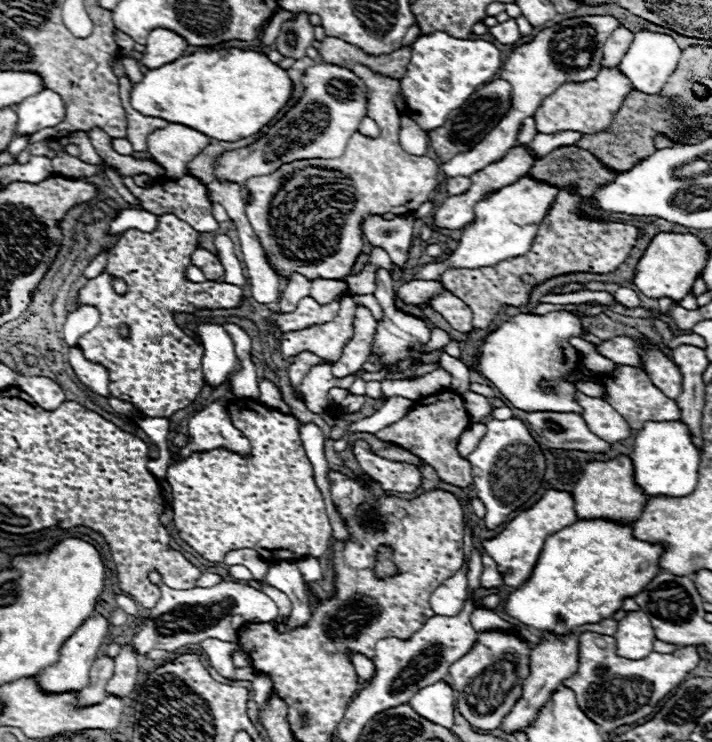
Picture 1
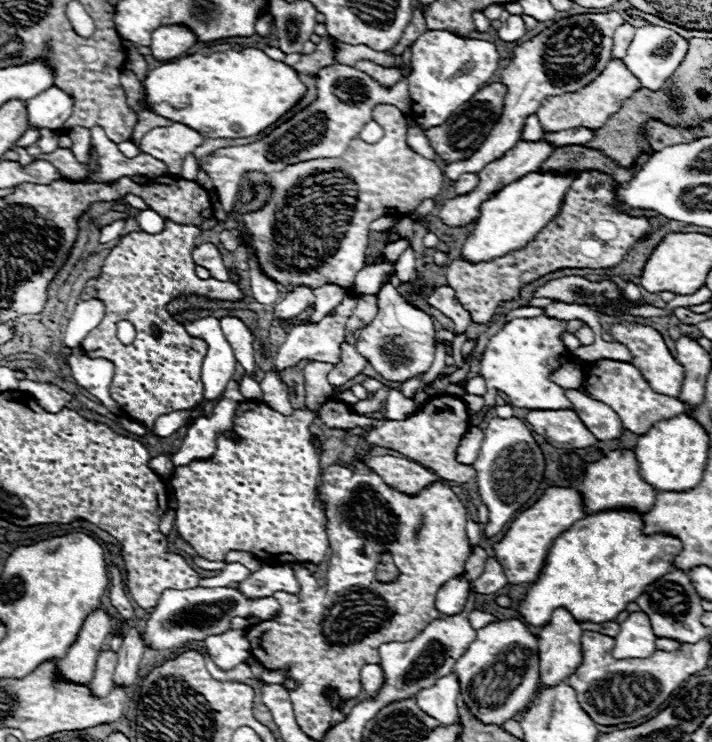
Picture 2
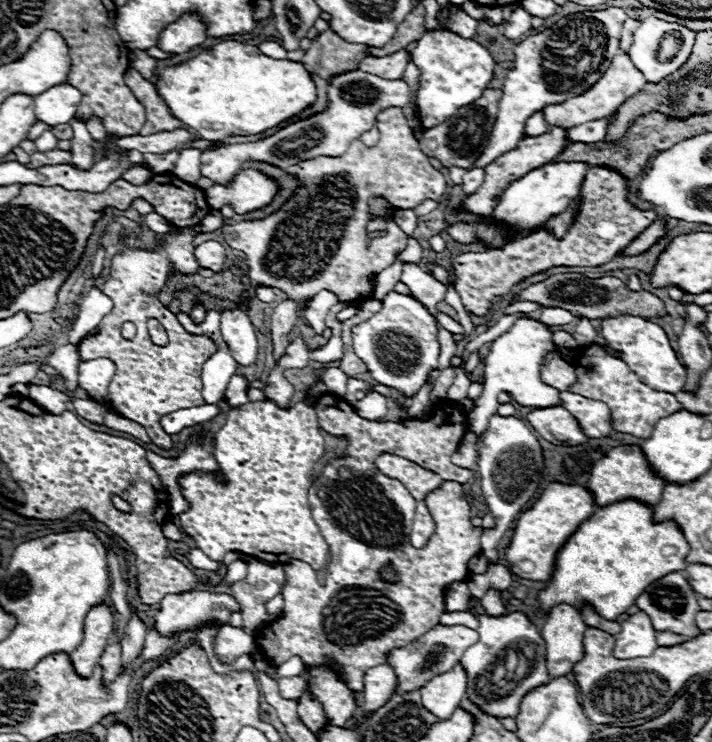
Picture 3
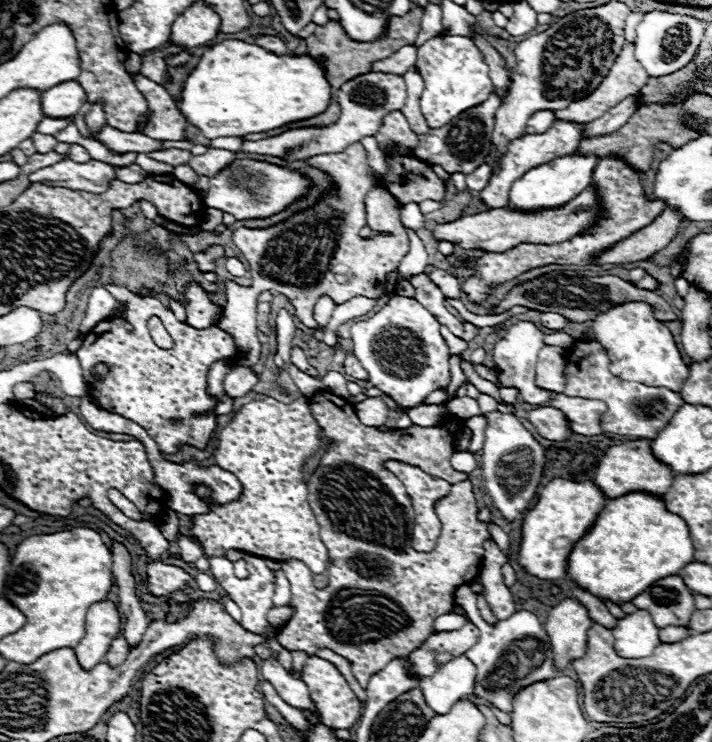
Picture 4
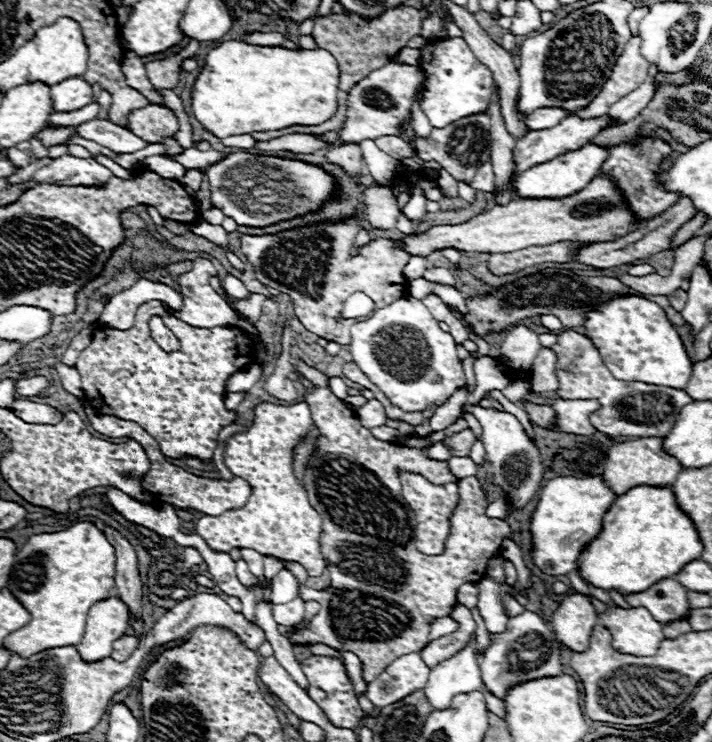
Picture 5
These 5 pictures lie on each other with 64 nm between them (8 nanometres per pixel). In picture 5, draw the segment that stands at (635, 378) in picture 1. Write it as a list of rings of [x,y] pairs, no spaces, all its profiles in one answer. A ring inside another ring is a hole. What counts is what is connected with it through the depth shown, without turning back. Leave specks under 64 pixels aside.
[[[564,332],[558,336],[558,344],[552,346],[558,354],[556,364],[556,376],[560,382],[560,388],[556,394],[566,400],[598,400],[602,408],[590,416],[596,430],[612,436],[634,436],[634,438],[648,438],[648,436],[664,436],[674,426],[676,416],[680,408],[692,398],[684,390],[674,390],[666,386],[650,386],[644,382],[620,382],[616,380],[606,364],[602,362],[596,346],[576,334],[576,332]]]

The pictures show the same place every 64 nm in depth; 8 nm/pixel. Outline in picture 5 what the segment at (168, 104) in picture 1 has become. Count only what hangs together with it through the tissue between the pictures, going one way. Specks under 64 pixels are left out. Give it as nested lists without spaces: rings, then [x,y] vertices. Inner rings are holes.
[[[240,40],[222,42],[208,52],[208,62],[192,86],[190,112],[216,138],[278,130],[294,124],[320,124],[336,112],[338,64],[326,50],[286,50],[270,46],[254,46]]]

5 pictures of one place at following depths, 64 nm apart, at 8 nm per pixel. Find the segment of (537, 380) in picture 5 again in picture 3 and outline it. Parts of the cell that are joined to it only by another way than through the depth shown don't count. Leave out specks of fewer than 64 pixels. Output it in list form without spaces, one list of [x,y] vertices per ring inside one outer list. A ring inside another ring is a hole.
[[[554,352],[542,366],[542,380],[554,388],[568,390],[572,384],[576,384],[576,370],[564,360],[562,352]]]

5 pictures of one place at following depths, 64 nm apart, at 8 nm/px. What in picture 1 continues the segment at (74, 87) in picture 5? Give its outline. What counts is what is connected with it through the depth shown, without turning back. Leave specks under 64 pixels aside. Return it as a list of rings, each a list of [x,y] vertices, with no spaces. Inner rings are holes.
[[[42,90],[40,94],[34,94],[32,98],[26,98],[16,106],[18,114],[18,136],[34,134],[42,128],[56,126],[64,120],[64,102],[62,98],[52,90]]]

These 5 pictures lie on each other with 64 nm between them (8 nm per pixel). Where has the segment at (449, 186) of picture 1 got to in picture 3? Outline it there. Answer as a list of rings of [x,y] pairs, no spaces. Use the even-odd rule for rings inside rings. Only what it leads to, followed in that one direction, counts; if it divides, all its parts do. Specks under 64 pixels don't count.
[[[482,168],[470,170],[470,172],[464,174],[460,188],[462,188],[466,194],[472,194],[472,192],[476,192],[476,190],[482,186],[482,180],[484,180],[484,170],[482,170]]]

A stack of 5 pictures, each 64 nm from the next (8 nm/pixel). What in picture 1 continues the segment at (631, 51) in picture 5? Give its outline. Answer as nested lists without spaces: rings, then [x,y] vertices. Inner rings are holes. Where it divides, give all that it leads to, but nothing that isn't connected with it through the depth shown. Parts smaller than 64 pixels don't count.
[[[602,68],[596,78],[588,82],[564,82],[554,94],[544,98],[544,102],[538,106],[534,114],[536,130],[542,134],[554,134],[554,132],[580,132],[580,134],[598,134],[600,130],[606,130],[616,116],[616,110],[620,110],[626,94],[632,90],[632,84],[626,76],[620,74],[618,68]]]

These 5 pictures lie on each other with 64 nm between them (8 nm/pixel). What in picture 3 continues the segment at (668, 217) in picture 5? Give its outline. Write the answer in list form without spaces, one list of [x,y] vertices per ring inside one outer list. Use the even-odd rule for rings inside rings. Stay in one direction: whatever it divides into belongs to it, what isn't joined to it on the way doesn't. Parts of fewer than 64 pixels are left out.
[[[656,220],[650,228],[646,228],[646,230],[624,250],[624,254],[626,254],[626,256],[632,256],[632,254],[642,254],[642,252],[646,252],[660,236],[664,236],[664,232],[666,232],[664,224],[662,224],[660,220]]]

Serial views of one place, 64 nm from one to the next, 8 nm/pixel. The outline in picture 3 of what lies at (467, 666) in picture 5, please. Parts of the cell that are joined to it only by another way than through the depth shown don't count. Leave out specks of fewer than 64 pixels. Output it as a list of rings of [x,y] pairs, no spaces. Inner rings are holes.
[[[456,664],[450,672],[432,678],[420,690],[422,706],[440,720],[448,720],[464,696],[466,696],[466,674],[460,664]]]

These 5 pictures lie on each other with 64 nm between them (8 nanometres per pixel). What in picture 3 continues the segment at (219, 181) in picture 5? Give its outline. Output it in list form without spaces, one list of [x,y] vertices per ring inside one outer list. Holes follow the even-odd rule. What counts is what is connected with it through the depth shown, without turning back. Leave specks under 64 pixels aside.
[[[244,168],[236,174],[232,186],[214,184],[208,188],[208,206],[220,210],[224,204],[232,204],[236,214],[244,214],[270,204],[274,192],[276,184],[270,178],[252,168]]]

